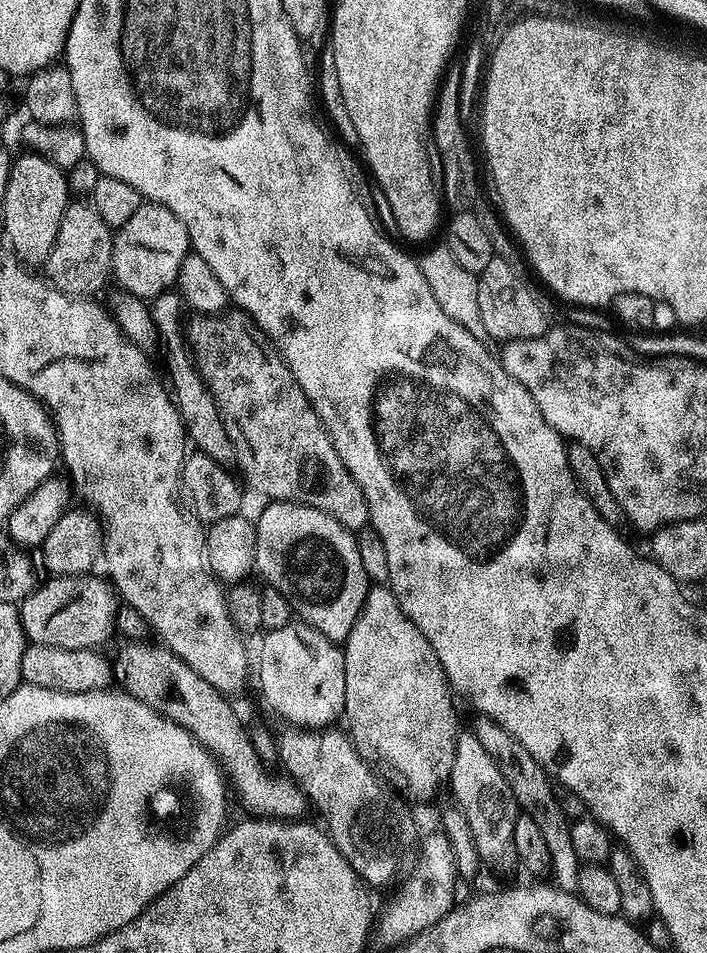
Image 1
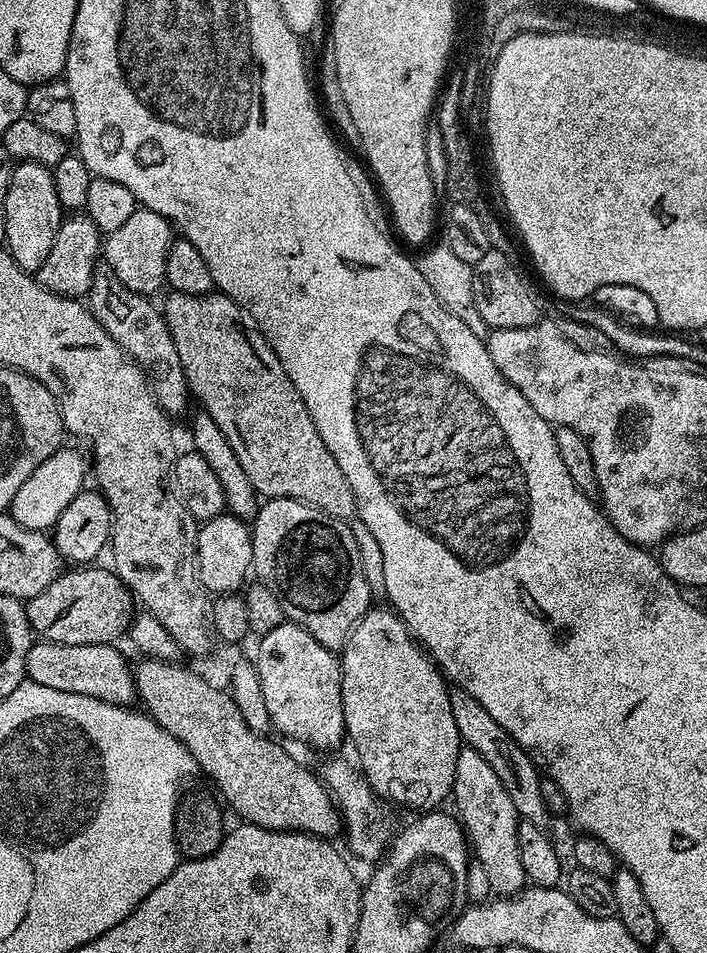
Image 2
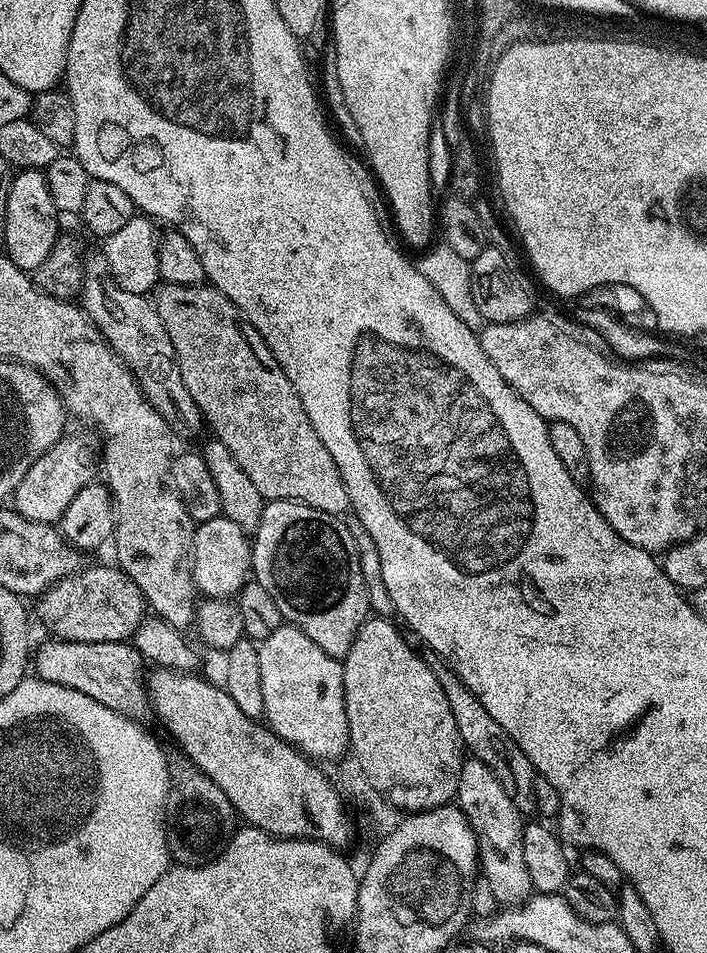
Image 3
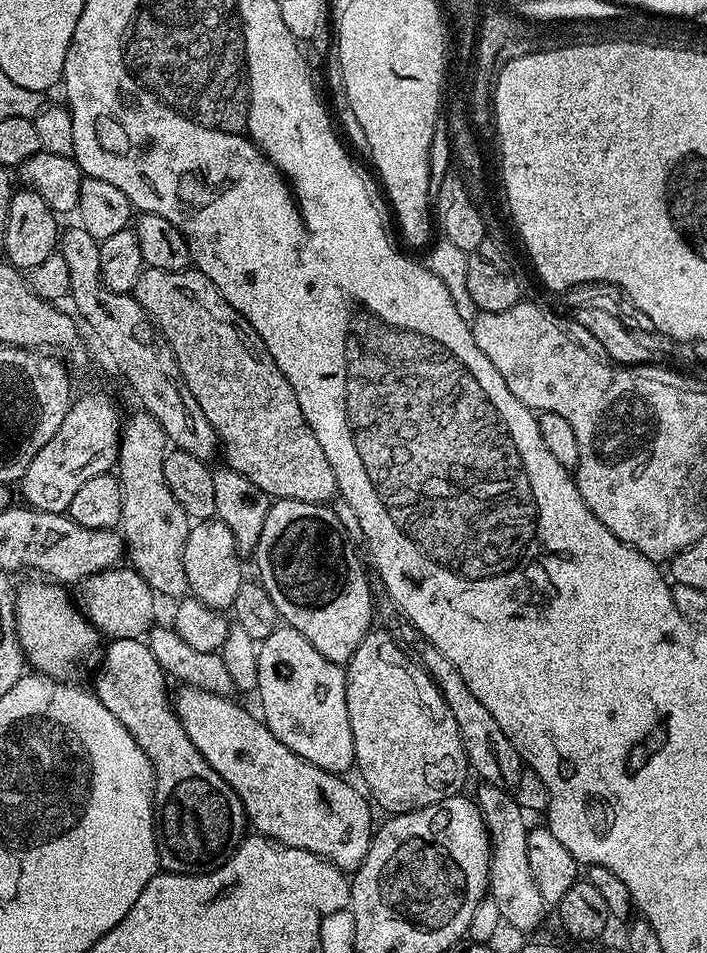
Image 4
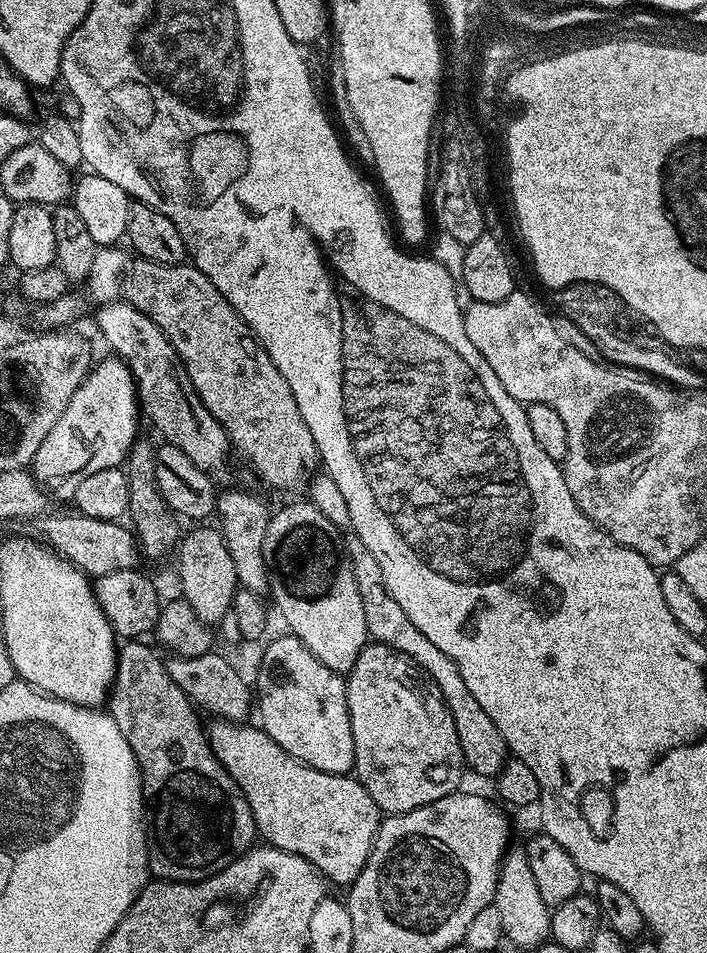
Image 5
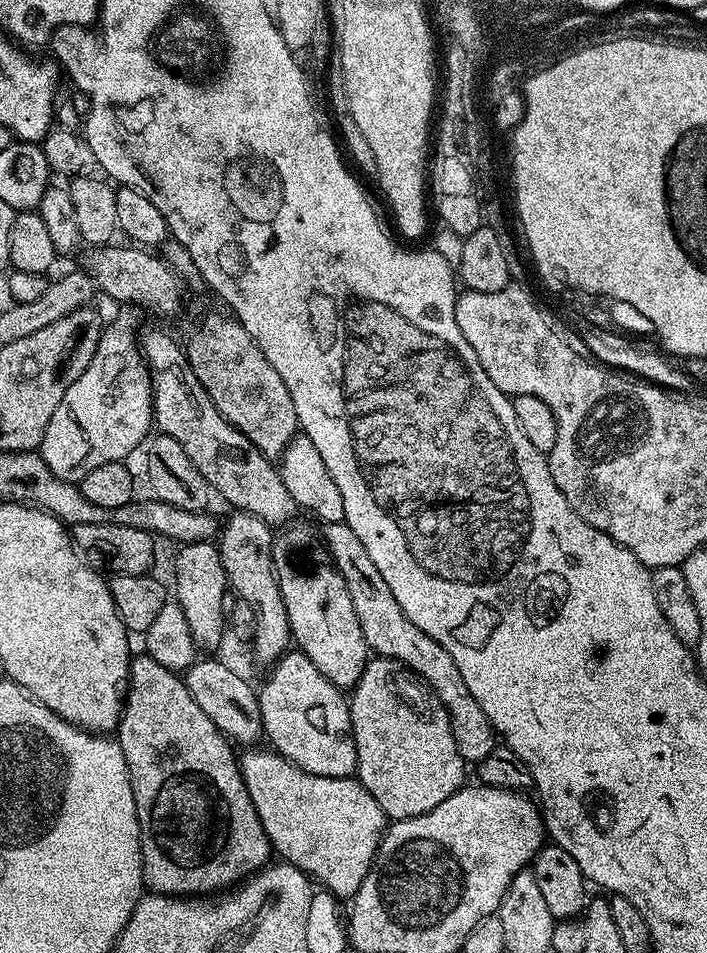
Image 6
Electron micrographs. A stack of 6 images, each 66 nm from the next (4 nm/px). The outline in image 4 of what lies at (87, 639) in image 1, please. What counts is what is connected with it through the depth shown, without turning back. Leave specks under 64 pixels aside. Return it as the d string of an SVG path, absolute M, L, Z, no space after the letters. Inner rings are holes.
M131 566L107 568L93 576L85 576L83 580L79 581L79 588L80 593L75 593L74 596L75 603L85 618L96 627L96 631L101 637L108 636L109 641L121 640L122 638L138 640L147 637L148 631L154 627L155 620L152 619L156 616L157 597L154 595L151 586L139 576L135 568Z

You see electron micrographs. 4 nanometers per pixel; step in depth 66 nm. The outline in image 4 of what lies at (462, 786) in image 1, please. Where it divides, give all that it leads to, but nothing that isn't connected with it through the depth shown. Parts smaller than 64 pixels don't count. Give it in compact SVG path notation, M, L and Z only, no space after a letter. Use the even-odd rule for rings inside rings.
M484 782L479 785L481 788L474 793L476 808L484 815L484 825L488 831L488 838L492 845L492 861L488 867L488 892L498 902L498 914L505 925L517 928L520 932L532 932L544 920L546 905L542 894L538 894L538 886L534 883L534 874L530 874L530 861L526 859L526 838L530 827L526 822L526 813L516 800L511 791L499 788L493 784Z

